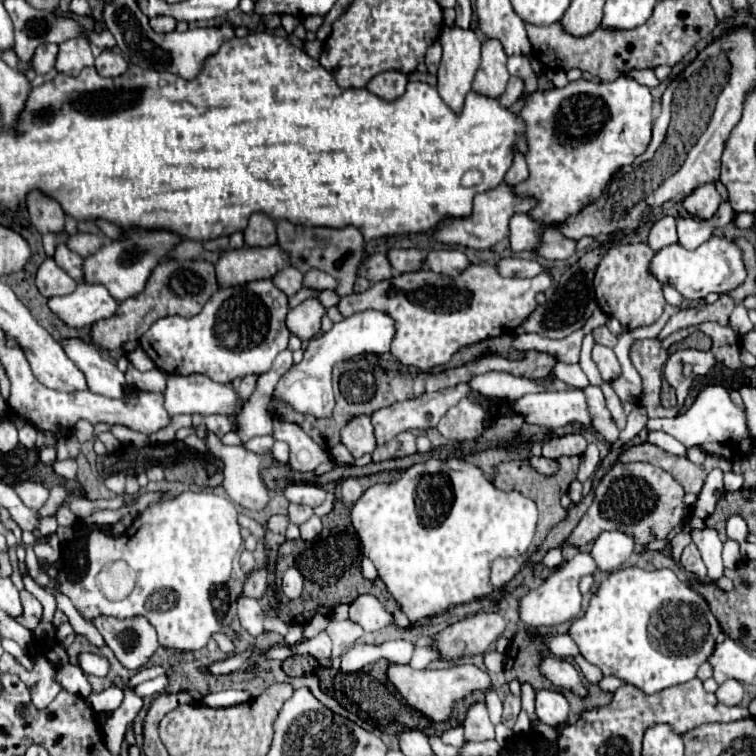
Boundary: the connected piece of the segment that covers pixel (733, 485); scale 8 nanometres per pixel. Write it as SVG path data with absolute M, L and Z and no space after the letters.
M727 472L723 476L723 486L727 492L735 492L735 490L741 490L741 484L743 484L743 476L735 474L735 472Z

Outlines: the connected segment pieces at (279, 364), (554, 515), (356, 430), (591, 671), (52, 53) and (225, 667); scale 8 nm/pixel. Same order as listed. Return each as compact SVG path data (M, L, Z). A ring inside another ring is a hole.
M283 350L277 354L273 366L269 372L259 376L257 390L251 394L249 402L245 404L243 412L235 418L235 432L241 440L249 440L253 436L265 436L271 434L271 414L269 414L269 398L279 382L279 378L293 366L293 358L289 350Z
M563 456L563 458L559 460L559 470L557 470L557 474L553 474L553 476L541 476L541 474L537 474L537 470L529 464L529 458L509 460L509 462L501 462L501 464L497 466L495 476L493 476L493 486L501 488L501 490L519 490L521 494L525 494L525 496L529 496L531 500L535 500L537 506L539 506L539 526L537 526L537 534L535 534L535 540L533 540L535 544L541 544L541 542L545 540L547 532L549 532L555 524L559 524L559 520L565 518L567 510L559 504L561 494L563 494L561 486L569 486L569 484L575 480L577 468L579 468L579 456Z
M355 416L343 430L341 442L349 448L349 452L357 458L363 454L371 454L375 450L375 436L369 416Z
M577 656L575 662L577 662L577 666L581 668L581 672L583 672L583 676L587 678L587 682L591 682L591 684L599 684L599 682L603 680L603 672L601 672L597 666L589 664L583 656Z
M41 44L37 48L37 52L33 54L33 60L31 60L31 68L35 70L35 74L47 74L55 66L57 50L59 50L57 44Z
M249 649L243 654L236 654L222 662L216 662L211 665L209 672L211 672L212 675L229 674L235 669L239 668L253 652L253 649Z

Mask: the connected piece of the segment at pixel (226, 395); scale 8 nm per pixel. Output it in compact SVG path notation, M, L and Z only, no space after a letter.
M169 376L165 390L165 408L169 414L223 414L235 418L245 402L237 398L237 390L219 384L207 376Z

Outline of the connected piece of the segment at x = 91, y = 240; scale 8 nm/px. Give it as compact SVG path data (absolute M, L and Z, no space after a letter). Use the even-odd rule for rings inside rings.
M75 234L75 236L69 236L69 240L67 240L67 246L73 250L73 252L77 252L79 256L83 256L83 258L87 258L87 256L91 256L93 252L97 252L101 246L103 246L103 240L99 238L99 236L95 236L95 234Z

